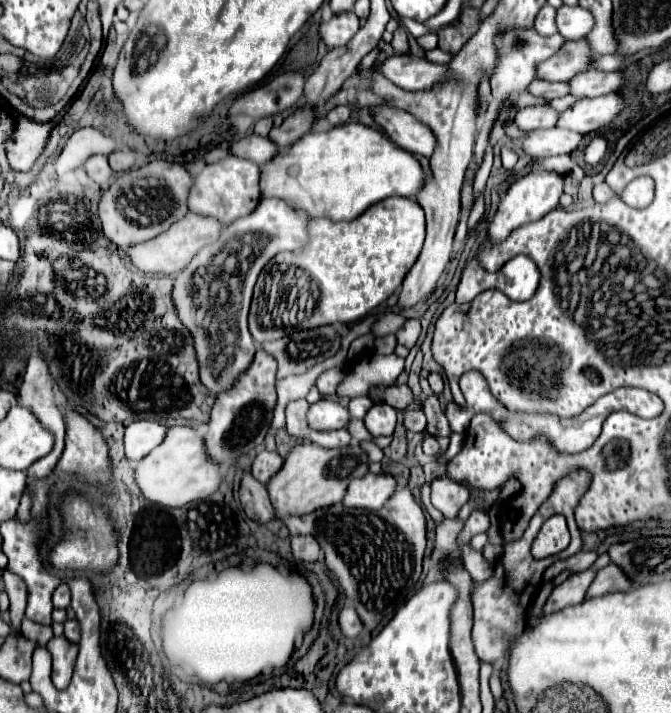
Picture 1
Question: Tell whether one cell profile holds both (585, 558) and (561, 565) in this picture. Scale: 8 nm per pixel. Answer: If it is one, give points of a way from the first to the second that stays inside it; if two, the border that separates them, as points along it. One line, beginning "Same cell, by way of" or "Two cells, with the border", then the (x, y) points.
Same cell, by way of (574, 565)

